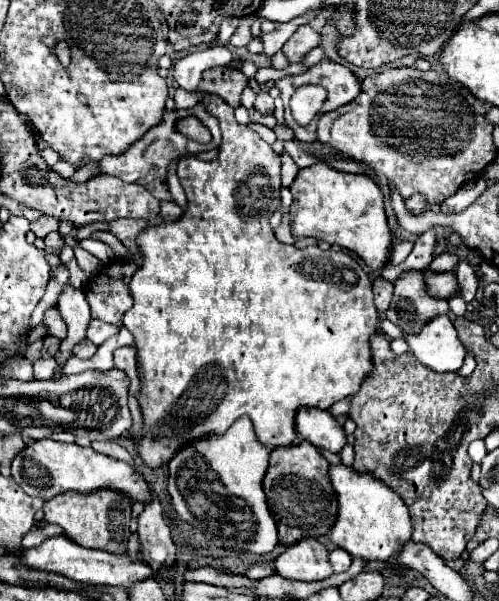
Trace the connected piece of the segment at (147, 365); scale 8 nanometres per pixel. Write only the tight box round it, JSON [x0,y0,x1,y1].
[124,95,380,467]

